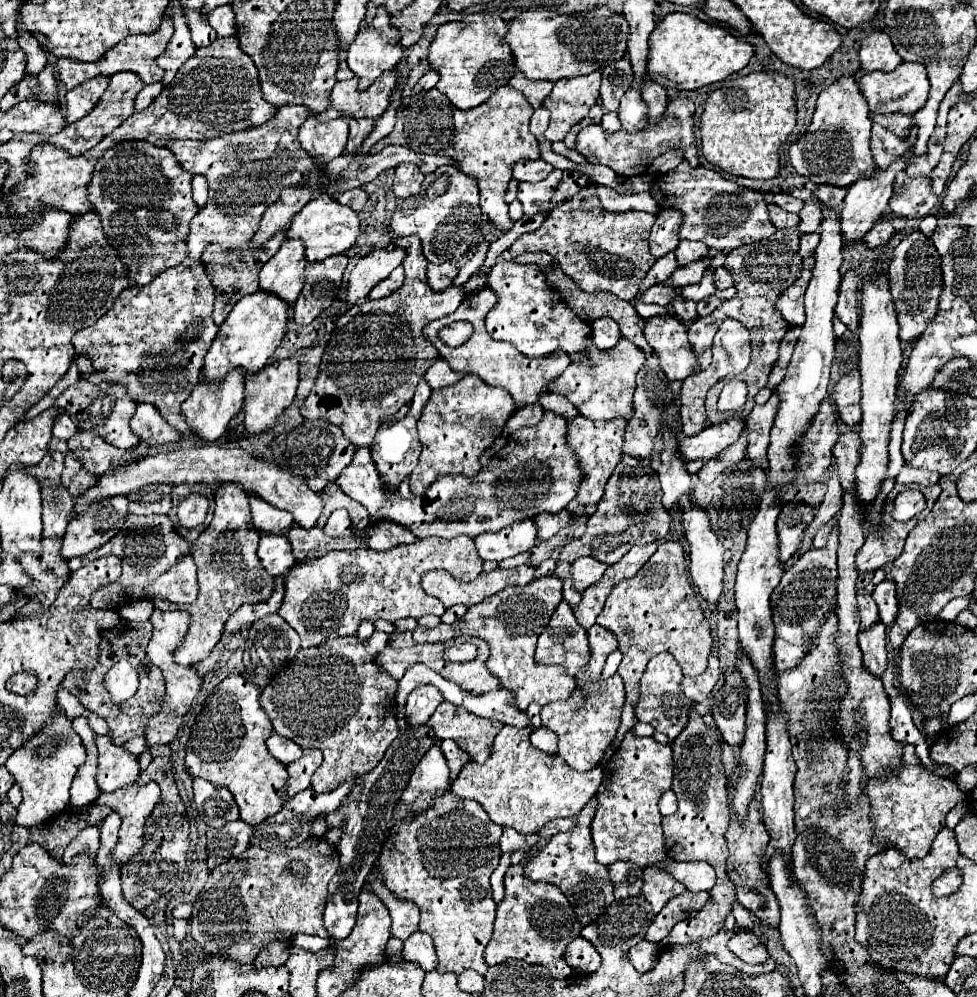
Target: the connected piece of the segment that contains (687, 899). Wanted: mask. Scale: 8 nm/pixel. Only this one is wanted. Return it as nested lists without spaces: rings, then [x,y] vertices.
[[[684,891],[682,895],[674,897],[674,901],[666,903],[664,909],[652,921],[652,925],[646,933],[646,941],[656,941],[656,943],[664,941],[668,937],[670,929],[678,921],[684,921],[686,917],[694,917],[694,913],[698,913],[698,909],[702,909],[702,905],[706,901],[708,901],[708,893]]]

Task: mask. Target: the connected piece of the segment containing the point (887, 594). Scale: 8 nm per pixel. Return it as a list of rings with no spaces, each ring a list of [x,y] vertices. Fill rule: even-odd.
[[[884,579],[882,583],[878,583],[874,587],[872,593],[878,611],[880,611],[880,621],[884,625],[892,625],[896,619],[896,611],[898,611],[898,601],[896,601],[896,583],[892,579]]]

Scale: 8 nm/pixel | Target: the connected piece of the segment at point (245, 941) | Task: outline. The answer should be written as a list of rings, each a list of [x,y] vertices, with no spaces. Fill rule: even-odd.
[[[308,837],[302,841],[298,847],[292,849],[262,849],[258,845],[252,845],[242,853],[242,857],[234,857],[222,865],[218,865],[204,889],[200,891],[200,897],[194,903],[192,919],[190,919],[190,935],[194,941],[204,949],[208,955],[228,955],[234,957],[234,961],[242,963],[252,963],[258,951],[274,939],[290,941],[292,935],[296,933],[306,933],[306,935],[318,935],[318,937],[330,937],[322,925],[322,911],[326,905],[326,895],[328,895],[328,881],[332,875],[338,871],[338,849],[324,841],[324,837]],[[300,861],[306,865],[308,875],[306,877],[296,877],[288,869],[288,863]]]

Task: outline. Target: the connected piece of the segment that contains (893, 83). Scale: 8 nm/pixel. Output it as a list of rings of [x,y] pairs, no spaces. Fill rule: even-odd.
[[[902,63],[894,71],[872,71],[864,73],[860,79],[862,95],[868,101],[870,113],[908,113],[912,115],[914,109],[920,109],[926,103],[926,95],[930,89],[926,67],[922,63]]]

